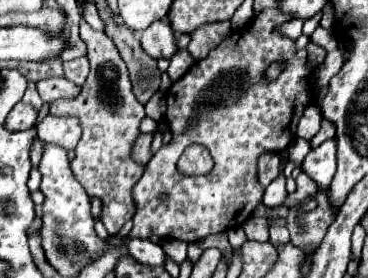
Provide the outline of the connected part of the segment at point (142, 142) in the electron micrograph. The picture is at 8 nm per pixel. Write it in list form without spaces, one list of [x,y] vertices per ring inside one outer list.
[[[139,133],[139,137],[135,139],[135,143],[133,143],[133,147],[131,147],[131,157],[133,157],[137,163],[141,163],[141,165],[145,165],[145,163],[151,159],[151,151],[149,151],[151,139],[153,139],[153,135],[149,135],[149,133]]]

